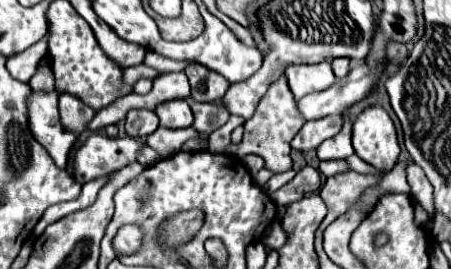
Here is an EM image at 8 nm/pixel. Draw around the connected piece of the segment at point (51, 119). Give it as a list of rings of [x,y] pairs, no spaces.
[[[31,93],[29,101],[29,127],[33,137],[49,151],[55,165],[65,169],[69,153],[79,137],[79,133],[67,131],[61,123],[57,111],[57,93]]]

